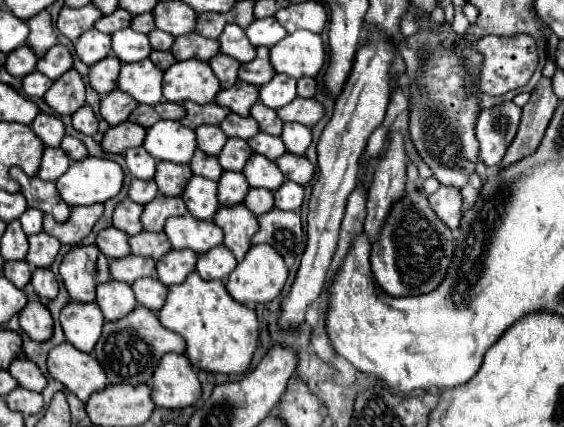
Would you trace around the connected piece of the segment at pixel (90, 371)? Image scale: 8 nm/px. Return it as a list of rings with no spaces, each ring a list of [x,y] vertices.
[[[69,342],[51,348],[47,358],[47,370],[57,382],[61,382],[71,394],[75,394],[83,402],[93,392],[99,392],[107,386],[107,378],[99,362],[91,354],[73,348]]]

